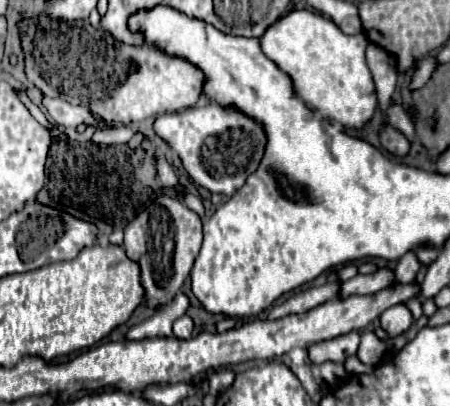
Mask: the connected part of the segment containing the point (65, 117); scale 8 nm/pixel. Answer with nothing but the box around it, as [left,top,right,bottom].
[42,95,96,127]

